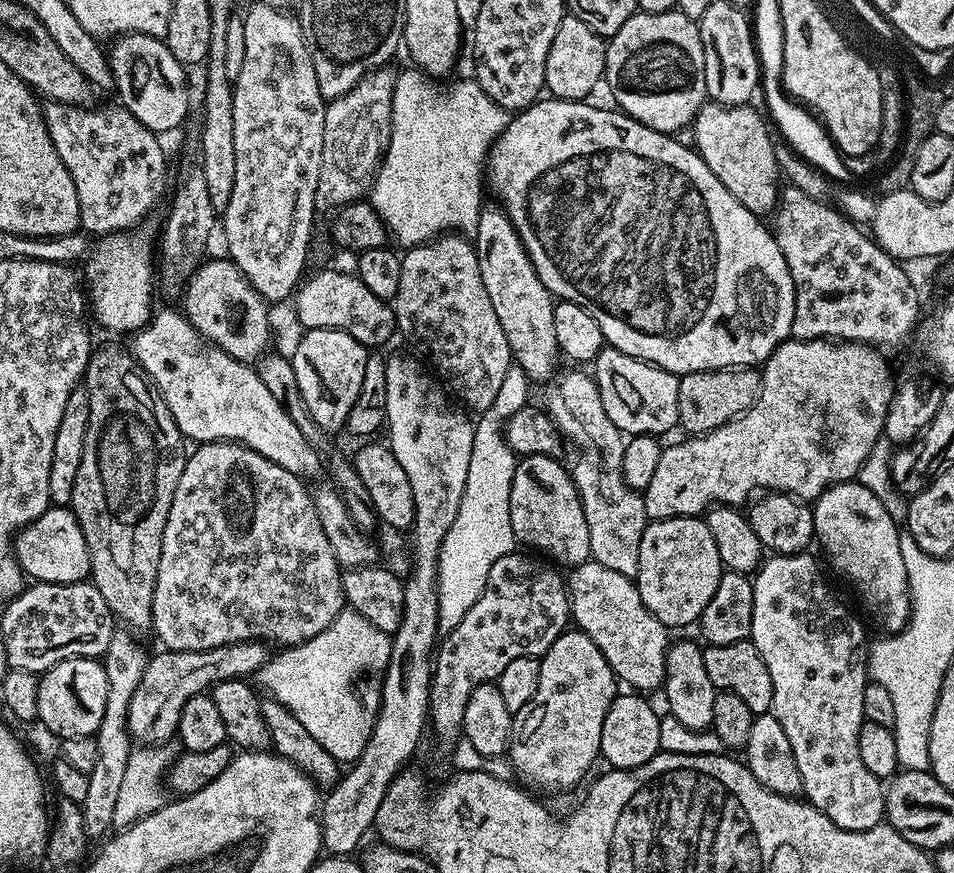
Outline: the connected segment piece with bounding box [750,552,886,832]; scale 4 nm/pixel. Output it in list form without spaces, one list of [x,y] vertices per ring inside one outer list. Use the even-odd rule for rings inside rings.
[[[799,552],[789,556],[769,555],[761,563],[751,577],[752,589],[754,590],[754,618],[752,619],[752,645],[762,654],[762,662],[766,662],[766,670],[770,670],[770,682],[774,682],[774,698],[772,699],[771,715],[782,722],[782,730],[786,730],[786,738],[790,738],[790,747],[794,749],[794,762],[798,762],[798,774],[802,774],[803,795],[807,803],[812,804],[830,822],[834,822],[842,830],[851,832],[865,832],[885,819],[884,793],[885,785],[862,763],[862,754],[858,754],[858,730],[864,725],[864,711],[862,710],[862,690],[870,682],[868,675],[868,653],[870,651],[870,636],[864,633],[864,624],[832,593],[830,585],[824,581],[816,560],[808,552]]]

